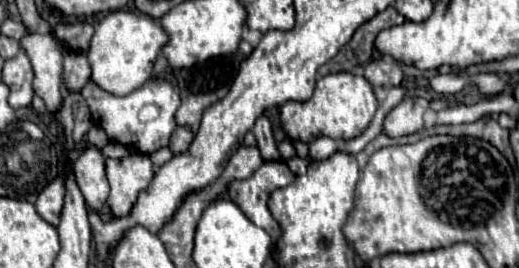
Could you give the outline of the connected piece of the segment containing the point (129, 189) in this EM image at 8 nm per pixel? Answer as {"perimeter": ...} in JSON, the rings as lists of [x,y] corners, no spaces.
{"perimeter":[[[146,153],[106,159],[106,177],[110,183],[110,209],[116,217],[126,217],[138,201],[138,195],[148,189],[154,177],[154,163]]]}

